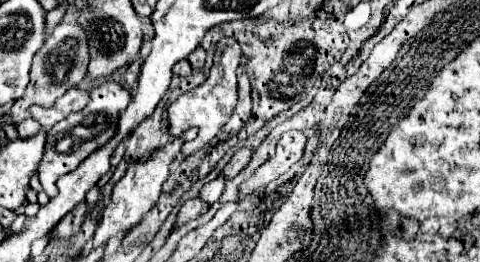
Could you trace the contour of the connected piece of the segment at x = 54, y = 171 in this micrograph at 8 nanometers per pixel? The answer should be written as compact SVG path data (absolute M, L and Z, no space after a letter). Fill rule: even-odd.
M106 80L90 88L90 102L80 112L72 112L70 116L66 116L62 122L58 122L54 128L48 130L44 160L40 162L40 168L38 168L40 184L48 196L56 196L58 192L56 180L60 176L76 170L84 158L88 158L92 152L100 150L114 138L118 130L118 114L128 104L130 104L128 90L116 84L114 80ZM58 144L64 144L64 146L58 146Z

